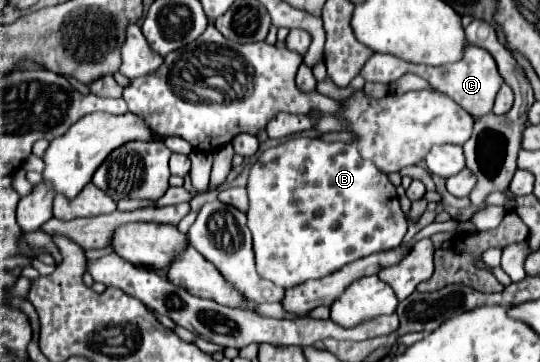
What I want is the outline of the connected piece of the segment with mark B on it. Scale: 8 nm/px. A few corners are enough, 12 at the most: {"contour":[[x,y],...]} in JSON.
{"contour":[[293,136],[249,170],[257,272],[281,288],[397,248],[357,144]]}

